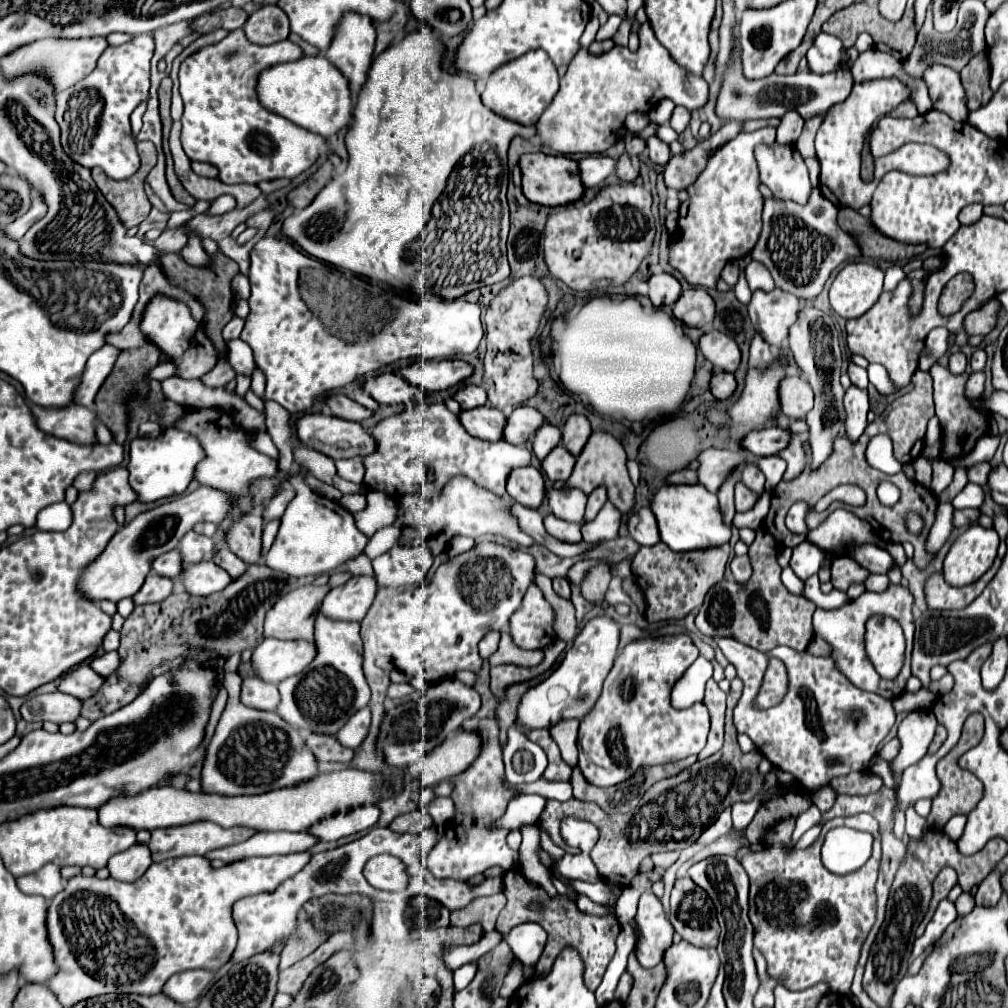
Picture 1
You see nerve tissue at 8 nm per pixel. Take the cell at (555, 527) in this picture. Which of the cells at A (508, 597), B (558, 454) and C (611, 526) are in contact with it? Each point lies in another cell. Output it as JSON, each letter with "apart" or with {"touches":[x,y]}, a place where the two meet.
{"A":"apart","B":"apart","C":{"touches":[580,532]}}

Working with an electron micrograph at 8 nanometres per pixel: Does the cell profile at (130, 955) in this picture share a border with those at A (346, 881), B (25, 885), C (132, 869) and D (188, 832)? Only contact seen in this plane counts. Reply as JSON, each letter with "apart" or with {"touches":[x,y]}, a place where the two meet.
{"A":{"touches":[257,894]},"B":{"touches":[59,891]},"C":{"touches":[131,881]},"D":{"touches":[177,857]}}

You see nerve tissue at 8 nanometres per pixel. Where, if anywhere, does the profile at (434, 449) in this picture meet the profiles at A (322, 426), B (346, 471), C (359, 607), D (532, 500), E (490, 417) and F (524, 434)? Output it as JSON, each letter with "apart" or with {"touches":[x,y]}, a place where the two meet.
{"A":{"touches":[376,444]},"B":{"touches":[364,469]},"C":"apart","D":{"touches":[509,475]},"E":{"touches":[474,436]},"F":{"touches":[511,443]}}

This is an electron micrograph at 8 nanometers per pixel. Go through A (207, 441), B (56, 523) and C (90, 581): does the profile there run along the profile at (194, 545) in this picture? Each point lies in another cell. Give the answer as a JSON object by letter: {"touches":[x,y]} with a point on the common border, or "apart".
{"A":{"touches":[213,546]},"B":"apart","C":{"touches":[182,536]}}

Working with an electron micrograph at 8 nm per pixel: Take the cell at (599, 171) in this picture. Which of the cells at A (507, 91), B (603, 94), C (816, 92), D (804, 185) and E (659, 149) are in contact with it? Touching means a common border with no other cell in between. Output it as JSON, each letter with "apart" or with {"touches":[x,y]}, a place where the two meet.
{"A":"apart","B":{"touches":[594,153]},"C":"apart","D":"apart","E":"apart"}

